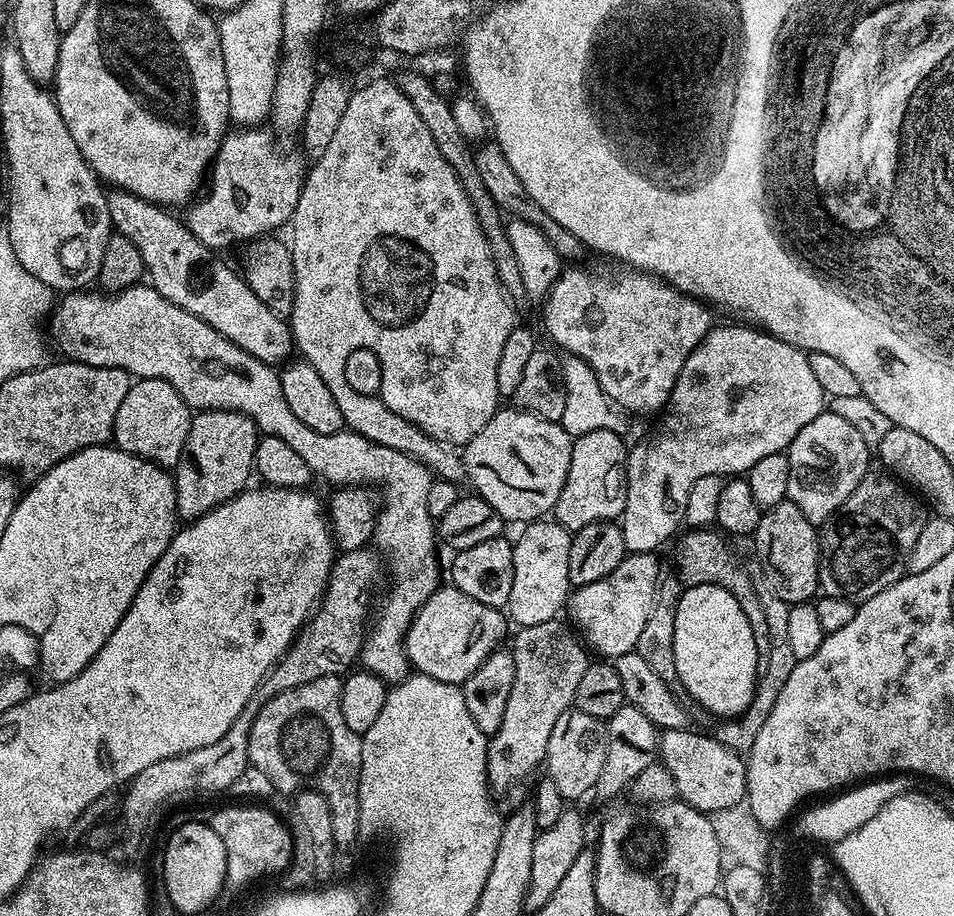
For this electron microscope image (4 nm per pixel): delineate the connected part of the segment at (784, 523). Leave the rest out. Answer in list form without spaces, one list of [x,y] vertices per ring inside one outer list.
[[[783,500],[778,502],[778,506],[761,511],[760,521],[754,533],[755,540],[756,556],[760,559],[761,570],[764,571],[763,583],[772,588],[774,594],[782,598],[782,602],[789,606],[806,604],[820,592],[820,534],[817,525],[812,524],[810,518],[806,518],[806,514],[802,514],[802,510],[798,510],[792,500]]]

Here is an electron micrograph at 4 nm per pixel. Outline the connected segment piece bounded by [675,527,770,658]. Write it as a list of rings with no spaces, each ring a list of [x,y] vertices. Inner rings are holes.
[[[711,527],[685,531],[675,541],[675,544],[677,543],[676,572],[680,575],[681,580],[679,583],[690,588],[703,584],[717,584],[730,590],[730,594],[734,594],[734,598],[738,598],[738,606],[742,606],[742,614],[746,614],[750,626],[756,631],[758,654],[761,658],[766,658],[770,654],[770,629],[766,626],[766,614],[762,610],[762,602],[756,593],[757,581],[754,582],[748,577],[747,570],[740,565],[735,550],[727,542],[729,543],[719,531],[713,530]]]

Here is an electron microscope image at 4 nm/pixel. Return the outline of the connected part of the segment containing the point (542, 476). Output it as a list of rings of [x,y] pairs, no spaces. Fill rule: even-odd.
[[[515,406],[501,407],[486,426],[463,445],[462,457],[467,483],[472,483],[476,487],[473,488],[475,495],[490,502],[490,506],[494,506],[494,510],[498,510],[506,522],[531,522],[547,517],[555,509],[558,494],[562,494],[566,486],[572,441],[573,437],[555,420],[543,420],[529,412],[521,412]]]

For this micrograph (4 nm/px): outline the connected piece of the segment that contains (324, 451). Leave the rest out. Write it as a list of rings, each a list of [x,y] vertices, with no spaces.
[[[141,282],[127,288],[121,292],[113,292],[105,294],[103,291],[95,290],[77,290],[59,297],[58,303],[54,308],[54,320],[56,316],[56,344],[65,352],[69,361],[78,364],[89,364],[90,366],[102,366],[103,368],[121,368],[126,370],[128,375],[133,378],[141,380],[161,380],[162,382],[170,382],[170,386],[174,386],[174,390],[178,390],[178,394],[187,402],[188,407],[193,410],[207,410],[209,408],[221,408],[222,410],[230,410],[231,412],[241,412],[246,414],[255,422],[257,429],[263,435],[273,436],[274,438],[282,438],[282,442],[287,442],[298,455],[306,462],[306,466],[310,466],[310,470],[317,477],[320,476],[324,480],[329,480],[332,486],[367,486],[369,489],[377,490],[380,488],[379,495],[382,497],[382,507],[379,509],[376,517],[376,531],[374,533],[374,544],[378,549],[381,557],[387,558],[386,572],[392,575],[392,589],[384,596],[384,601],[380,604],[380,609],[375,609],[374,623],[367,629],[364,645],[360,651],[360,659],[358,661],[359,667],[366,672],[372,672],[378,678],[382,678],[384,683],[391,686],[393,684],[401,684],[403,680],[410,675],[410,665],[408,662],[408,654],[405,648],[405,640],[408,634],[408,628],[412,625],[412,620],[415,619],[420,607],[429,600],[436,589],[441,587],[442,580],[440,580],[440,560],[436,557],[436,544],[438,545],[438,528],[434,523],[434,517],[430,514],[430,510],[426,510],[426,497],[430,490],[434,479],[434,473],[413,457],[407,456],[405,453],[400,453],[398,450],[391,449],[387,446],[375,444],[368,441],[362,434],[354,433],[349,430],[342,432],[335,432],[334,434],[318,434],[318,430],[310,430],[310,426],[305,426],[298,417],[290,411],[290,406],[286,406],[286,397],[282,394],[282,382],[280,381],[280,372],[275,367],[266,362],[262,362],[258,358],[254,358],[250,354],[246,354],[246,350],[242,350],[238,346],[234,346],[234,342],[230,342],[222,334],[218,334],[218,330],[214,330],[214,326],[210,326],[206,322],[202,322],[202,318],[198,318],[194,314],[190,314],[186,310],[182,310],[178,306],[174,306],[174,302],[170,302],[166,298],[162,298],[162,294],[158,294],[158,290],[149,286],[147,283]]]

